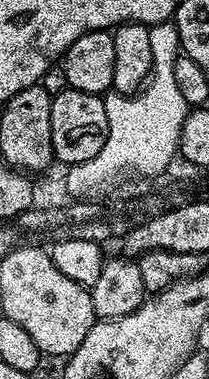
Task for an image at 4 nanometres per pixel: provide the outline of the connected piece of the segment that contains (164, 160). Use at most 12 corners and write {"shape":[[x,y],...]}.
{"shape":[[169,20],[148,27],[152,72],[138,94],[103,95],[106,144],[67,167],[73,199],[111,174],[160,174],[190,109],[174,81]]}

